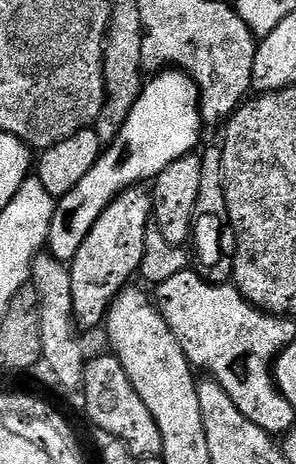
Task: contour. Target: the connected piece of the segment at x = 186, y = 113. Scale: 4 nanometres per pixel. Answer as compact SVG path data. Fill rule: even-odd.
M179 71L155 74L143 86L117 138L101 152L96 165L82 181L69 194L59 198L46 244L47 252L58 261L71 263L108 204L127 189L155 182L156 176L166 171L166 167L189 156L200 141L200 129L200 93L188 74Z

